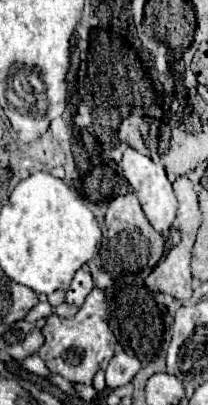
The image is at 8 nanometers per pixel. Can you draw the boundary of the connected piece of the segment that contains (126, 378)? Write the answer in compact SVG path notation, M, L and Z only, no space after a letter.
M124 350L116 352L114 358L110 360L108 368L106 368L108 388L118 388L118 386L130 384L140 368L142 368L142 364L136 356L128 356Z

